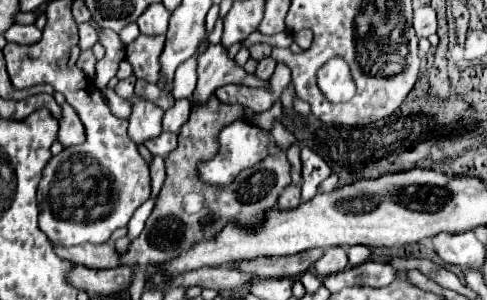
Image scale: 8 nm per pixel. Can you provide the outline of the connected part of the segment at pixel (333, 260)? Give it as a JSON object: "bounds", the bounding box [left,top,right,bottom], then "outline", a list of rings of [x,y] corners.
{"bounds":[315,246,349,276],"outline":[[[333,246],[333,250],[325,250],[325,254],[315,262],[315,272],[317,276],[329,276],[335,272],[345,270],[349,264],[347,252],[341,246]]]}

